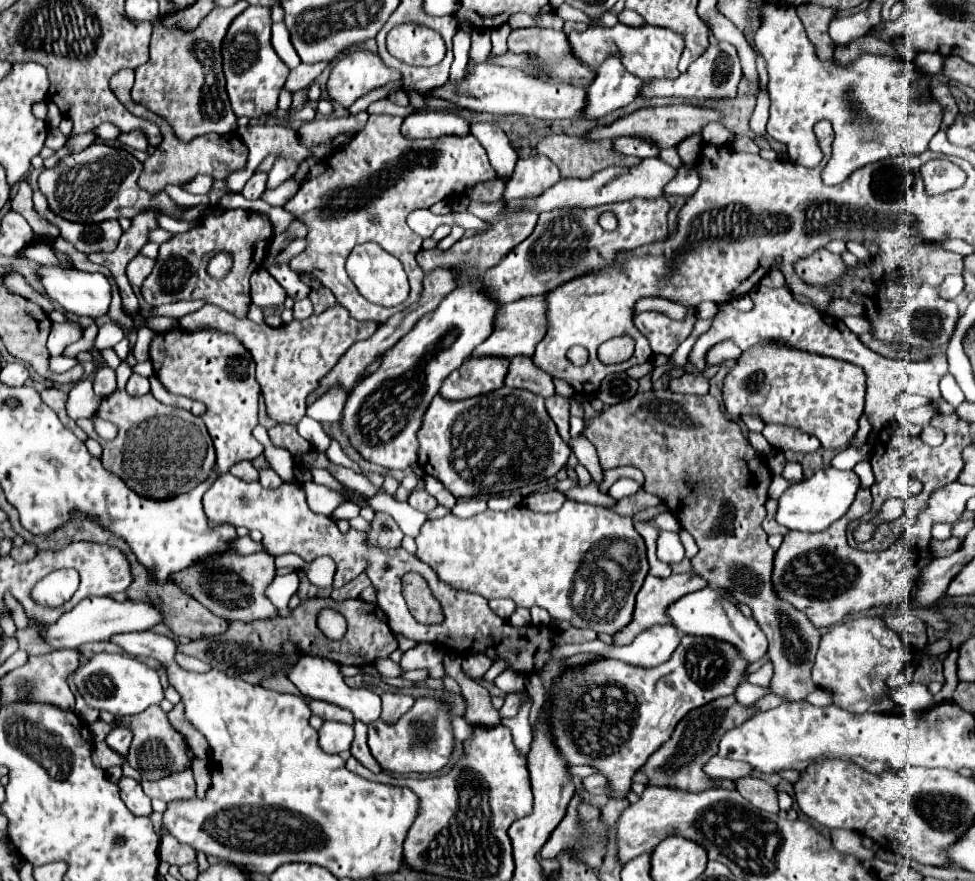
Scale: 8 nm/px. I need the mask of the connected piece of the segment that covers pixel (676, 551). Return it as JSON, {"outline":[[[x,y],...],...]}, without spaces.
{"outline":[[[658,529],[658,559],[672,565],[672,563],[680,563],[684,559],[684,545],[678,537],[678,533],[674,531],[664,531],[664,529]]]}

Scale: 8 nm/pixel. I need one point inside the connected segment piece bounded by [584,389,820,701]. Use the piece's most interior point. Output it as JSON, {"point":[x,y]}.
{"point":[698,462]}

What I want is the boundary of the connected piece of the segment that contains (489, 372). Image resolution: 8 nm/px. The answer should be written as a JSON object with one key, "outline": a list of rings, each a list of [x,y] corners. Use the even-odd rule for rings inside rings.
{"outline":[[[470,356],[460,369],[452,371],[440,387],[440,397],[450,401],[470,399],[500,389],[508,371],[508,359]]]}

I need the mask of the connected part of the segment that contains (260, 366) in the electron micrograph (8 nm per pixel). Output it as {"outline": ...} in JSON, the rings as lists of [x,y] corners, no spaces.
{"outline":[[[204,305],[196,313],[188,313],[182,319],[184,331],[196,329],[218,329],[234,335],[252,355],[256,363],[256,381],[262,389],[266,403],[266,413],[276,423],[296,425],[306,411],[306,395],[314,391],[318,381],[338,363],[338,359],[356,341],[364,341],[378,329],[376,321],[356,321],[342,305],[334,305],[320,315],[310,315],[304,321],[292,321],[282,327],[258,325],[250,319],[234,319],[234,315],[222,311],[220,307]]]}

